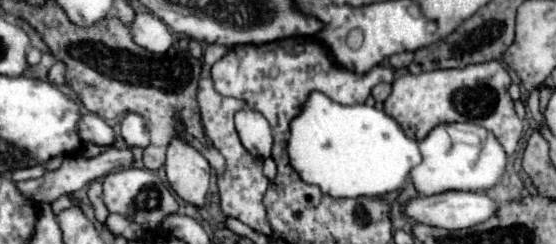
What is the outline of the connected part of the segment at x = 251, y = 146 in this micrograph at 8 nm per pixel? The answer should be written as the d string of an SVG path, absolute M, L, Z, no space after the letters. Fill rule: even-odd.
M243 108L235 114L235 128L241 138L241 144L255 154L257 158L269 158L271 156L271 126L269 122L255 110Z

